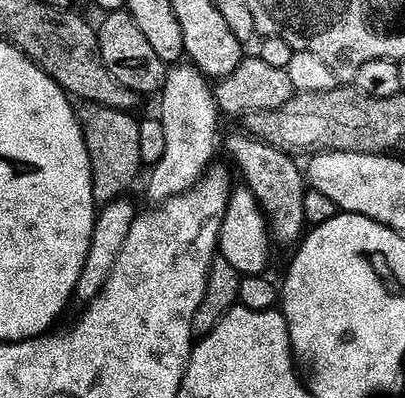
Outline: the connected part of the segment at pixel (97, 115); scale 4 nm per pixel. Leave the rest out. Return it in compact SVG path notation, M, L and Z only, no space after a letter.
M84 103L76 109L89 148L94 196L99 204L114 203L122 197L119 195L130 188L143 166L138 119L119 110L122 109L102 103Z

